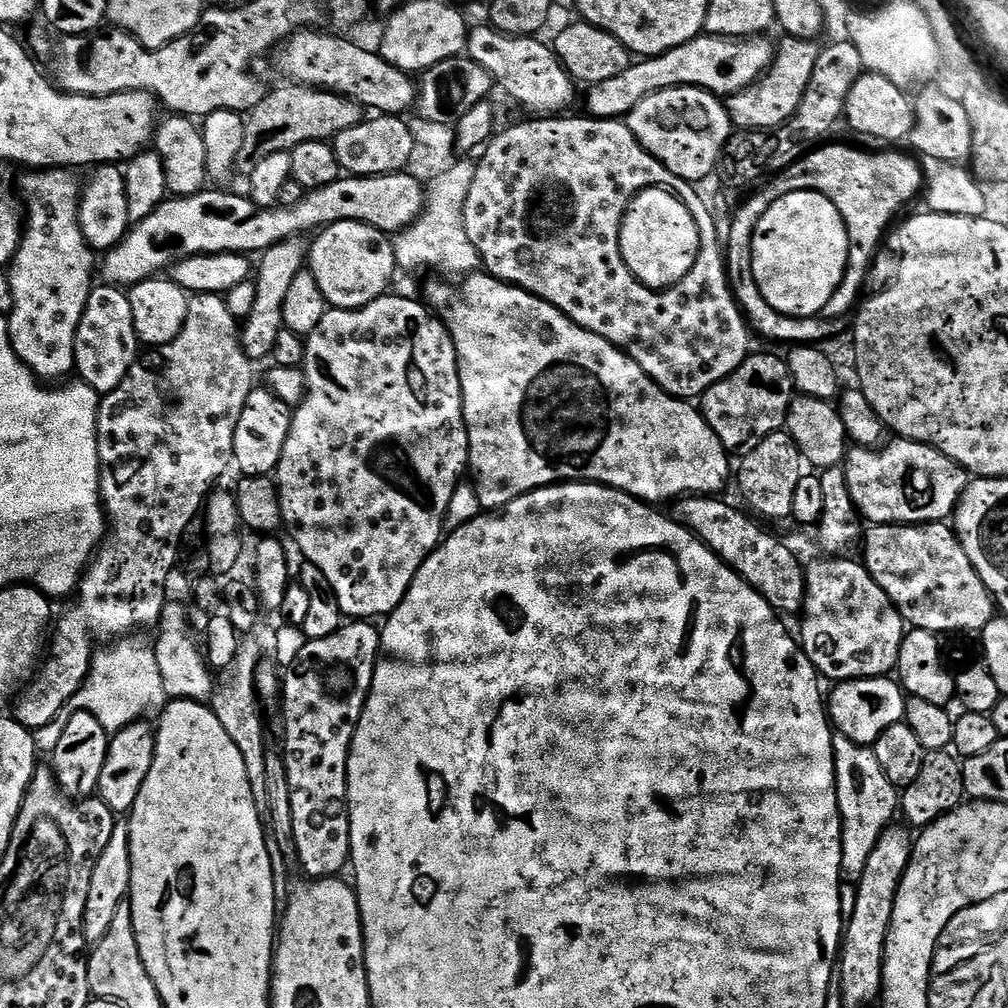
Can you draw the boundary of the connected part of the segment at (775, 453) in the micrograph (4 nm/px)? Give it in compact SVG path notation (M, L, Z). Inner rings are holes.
M787 431L772 432L765 440L759 441L748 454L740 464L740 488L744 491L745 498L761 512L761 517L784 520L788 516L789 519L796 511L795 491L806 475L806 461L796 440Z

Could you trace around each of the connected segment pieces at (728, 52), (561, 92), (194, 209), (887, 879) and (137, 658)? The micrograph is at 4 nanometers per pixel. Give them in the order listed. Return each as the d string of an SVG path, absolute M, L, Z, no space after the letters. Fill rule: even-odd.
M701 34L680 48L672 48L660 56L633 63L618 78L595 85L591 89L588 108L596 118L624 118L653 92L667 88L705 88L722 98L744 92L769 71L778 55L768 38L729 38Z
M477 25L473 29L472 36L480 36L484 48L480 52L470 52L471 59L489 70L493 79L498 81L499 87L501 84L503 90L510 97L536 111L533 113L544 116L563 113L560 111L566 109L573 102L577 85L569 73L565 71L560 57L556 55L555 49L551 45L546 46L537 37L513 37L507 33L497 32L489 25L486 26Z
M407 171L381 176L348 174L330 186L311 189L305 200L289 208L262 208L247 195L224 192L228 190L205 190L194 196L165 199L103 257L103 279L109 285L131 286L159 277L163 268L171 269L189 256L209 256L219 252L263 254L284 240L303 237L312 231L315 233L343 220L369 224L389 234L395 234L399 228L411 229L425 210L426 188L408 175Z
M903 823L890 824L881 835L864 873L855 885L856 905L851 905L850 919L846 924L846 935L842 941L842 959L838 964L839 975L844 975L848 987L846 996L849 1001L864 1004L871 996L879 997L884 987L884 947L888 932L892 929L892 915L896 906L896 895L904 878L904 871L912 859L914 836L911 829Z
M124 638L113 643L104 653L99 653L100 669L93 671L84 682L82 696L92 700L90 711L100 719L100 725L109 734L120 732L127 724L137 723L151 708L163 709L166 704L164 678L158 668L158 658L151 647L148 648L136 638Z

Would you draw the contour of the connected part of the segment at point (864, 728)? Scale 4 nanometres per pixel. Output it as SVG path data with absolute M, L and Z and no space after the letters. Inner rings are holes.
M871 676L868 680L846 680L836 688L826 700L828 718L833 729L849 736L856 746L875 745L879 736L893 725L901 724L907 717L907 693L897 679L890 676Z

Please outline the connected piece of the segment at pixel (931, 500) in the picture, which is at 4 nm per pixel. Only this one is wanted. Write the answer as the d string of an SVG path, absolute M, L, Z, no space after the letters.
M903 438L893 441L877 448L856 446L849 451L844 479L851 503L856 503L861 514L876 526L947 521L968 489L968 469L928 444Z

